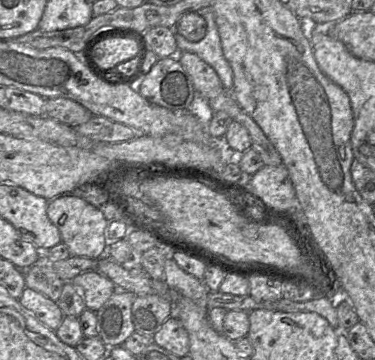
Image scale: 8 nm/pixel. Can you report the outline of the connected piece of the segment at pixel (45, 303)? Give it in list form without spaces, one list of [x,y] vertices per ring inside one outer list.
[[[25,287],[21,297],[18,299],[20,304],[38,321],[53,331],[60,326],[64,314],[58,304],[43,294]]]

